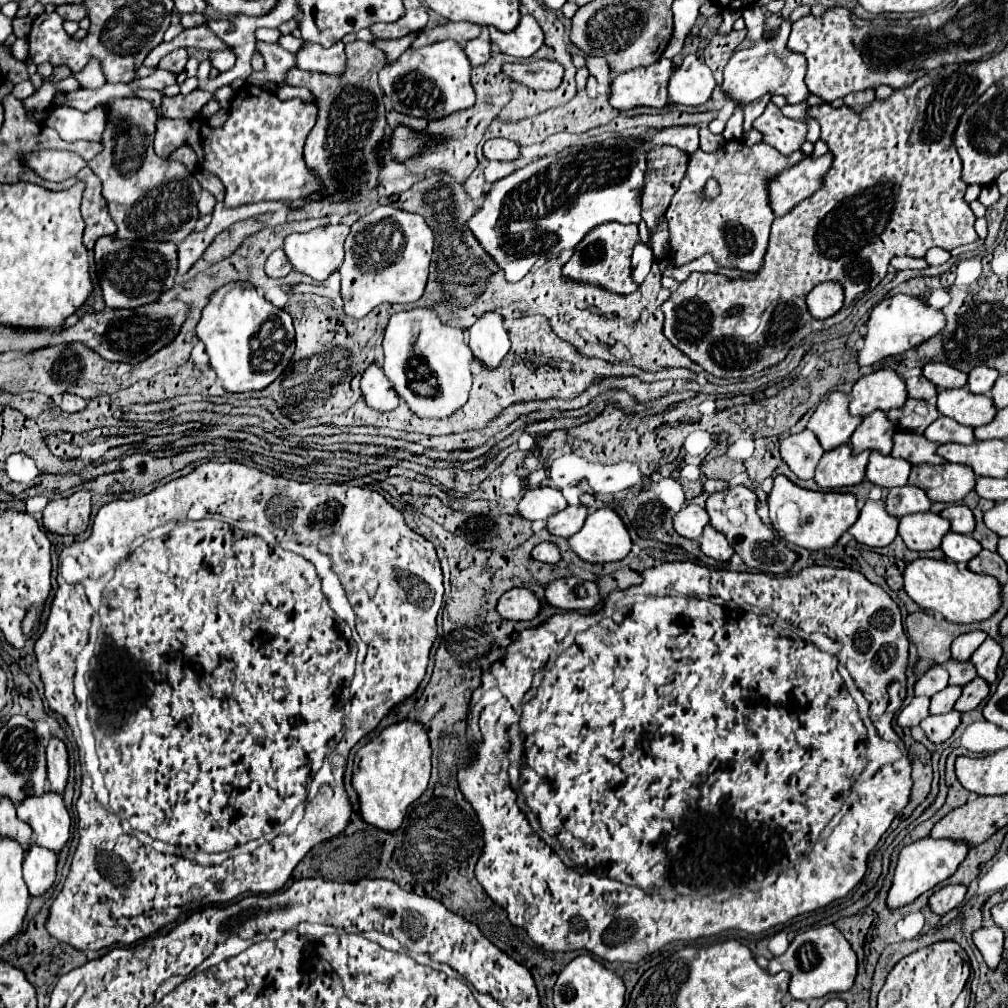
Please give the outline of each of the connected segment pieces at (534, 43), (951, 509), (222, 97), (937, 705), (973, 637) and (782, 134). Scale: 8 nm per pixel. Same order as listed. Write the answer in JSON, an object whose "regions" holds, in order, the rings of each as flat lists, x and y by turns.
{"regions":[[[521,14,517,28,511,32,501,32,489,26,489,34,491,34,491,42,501,52,517,58,529,58,543,44,543,30,531,14]],[[953,504,947,506,941,512,943,518,947,518,951,522,951,532,959,532,959,534,971,534,975,528,975,518,973,512,965,506,965,504]],[[223,86,214,93,213,98,218,100,223,109,229,109,234,95,235,92,230,86]],[[949,684,947,688,943,688,941,692,937,692,931,698,931,714,943,714,943,712,951,710,959,696,961,696,961,686]],[[973,630,973,632,965,632,961,636,957,636,951,644,951,654,953,658,959,660,969,660,969,656,973,654,973,650,987,638,987,634,983,630]],[[769,102,765,112,753,122,753,128,763,134,763,142,777,148,781,154,791,154,799,150,807,134,807,126,803,122,785,118,781,114,781,108,773,102]]]}

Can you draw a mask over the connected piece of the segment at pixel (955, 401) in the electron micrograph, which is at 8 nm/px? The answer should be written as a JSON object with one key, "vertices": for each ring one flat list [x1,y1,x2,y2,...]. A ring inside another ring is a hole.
{"vertices":[[963,388,939,390,937,408,943,416,955,418,965,426,983,426,997,416,997,408,989,396,977,396]]}

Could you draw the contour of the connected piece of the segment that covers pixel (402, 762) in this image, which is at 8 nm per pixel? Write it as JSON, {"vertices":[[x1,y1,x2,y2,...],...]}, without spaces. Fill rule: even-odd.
{"vertices":[[399,720,393,726,381,730,381,734,377,734,359,750,359,760,353,770,353,786,359,794,363,820,385,832,397,830,407,814,407,808,427,790,429,772,431,772,431,746,427,744,427,730,423,728,421,722]]}

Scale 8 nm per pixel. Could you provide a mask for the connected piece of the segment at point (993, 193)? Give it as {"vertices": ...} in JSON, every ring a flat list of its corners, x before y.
{"vertices":[[989,184,989,186,983,186,981,188,981,194,979,194,979,202,983,204,983,206,991,206,991,204,995,204,997,200,999,200,999,190,997,190,997,186,995,184]]}

